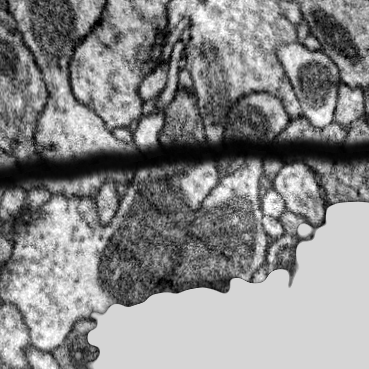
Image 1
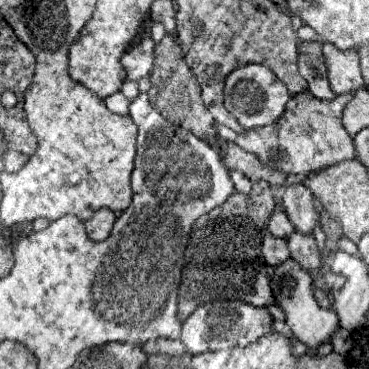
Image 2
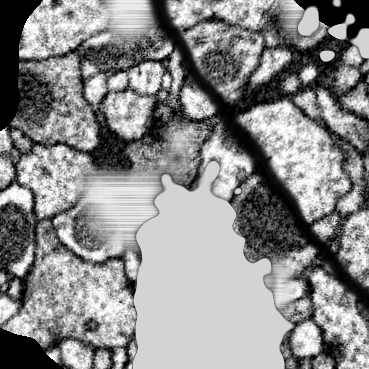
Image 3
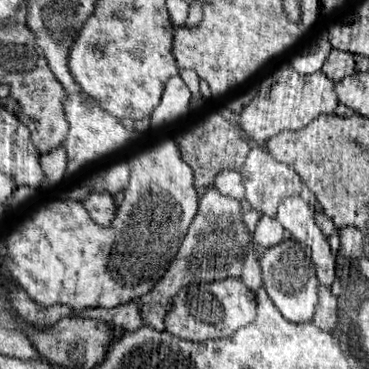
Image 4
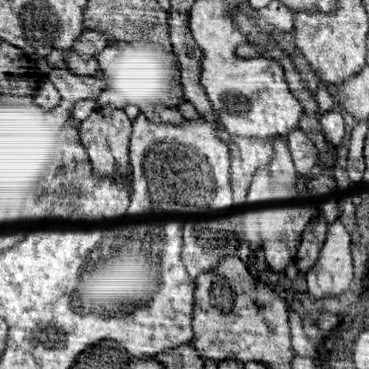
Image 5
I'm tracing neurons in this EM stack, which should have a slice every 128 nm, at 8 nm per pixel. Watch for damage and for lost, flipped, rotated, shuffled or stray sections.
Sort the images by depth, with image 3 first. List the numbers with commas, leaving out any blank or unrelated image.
3, 4, 1, 2, 5

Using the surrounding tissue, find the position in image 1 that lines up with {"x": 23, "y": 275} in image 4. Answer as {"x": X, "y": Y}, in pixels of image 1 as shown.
{"x": 39, "y": 282}

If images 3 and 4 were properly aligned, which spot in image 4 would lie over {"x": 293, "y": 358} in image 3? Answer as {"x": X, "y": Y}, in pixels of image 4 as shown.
{"x": 21, "y": 83}

